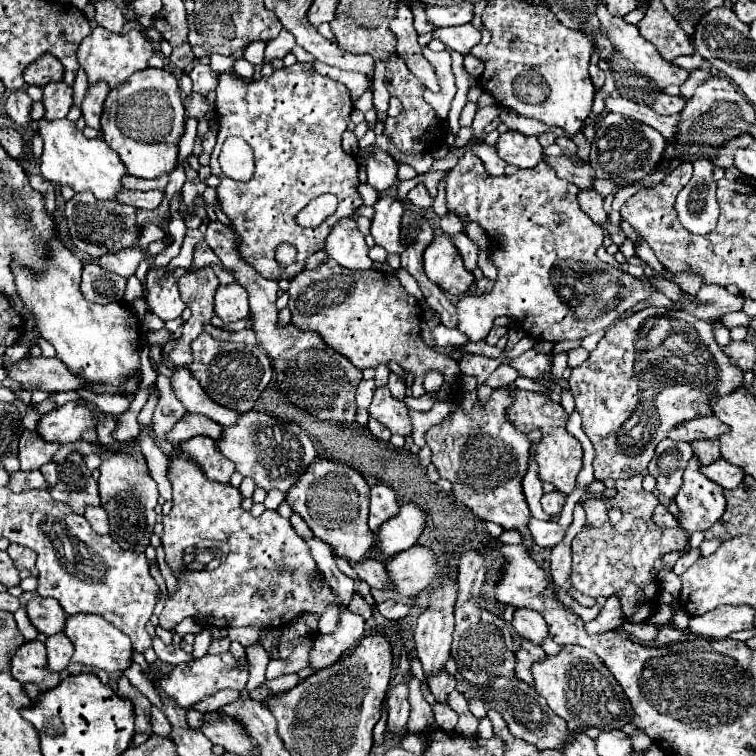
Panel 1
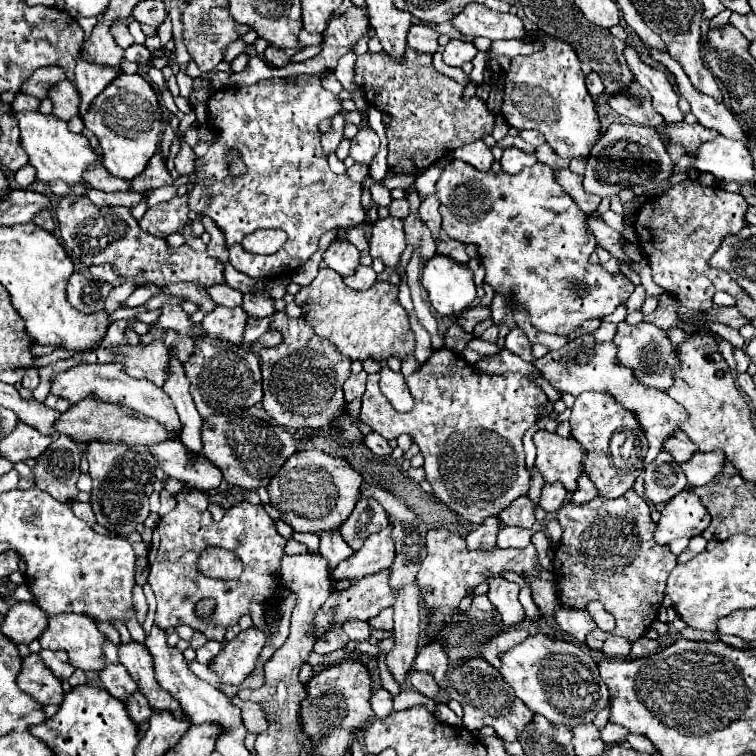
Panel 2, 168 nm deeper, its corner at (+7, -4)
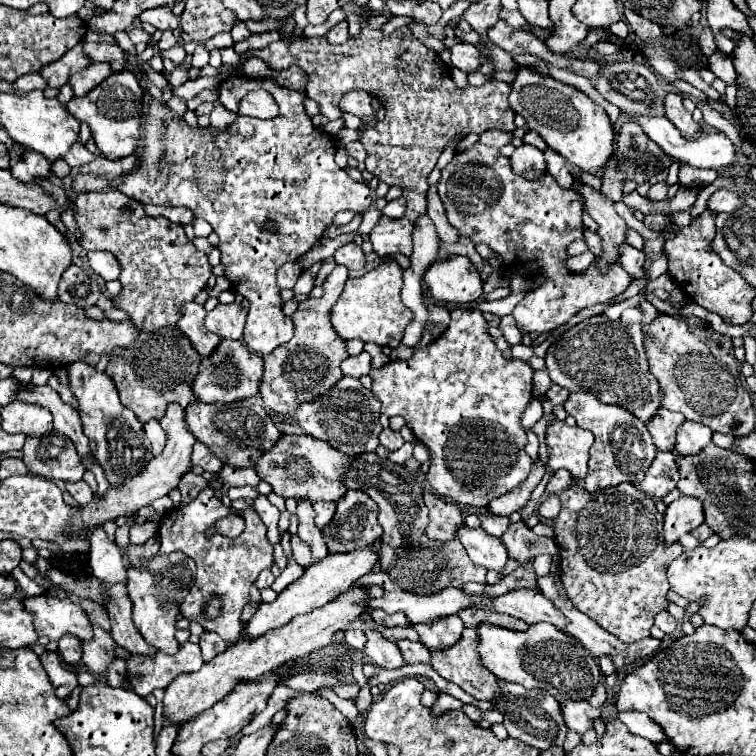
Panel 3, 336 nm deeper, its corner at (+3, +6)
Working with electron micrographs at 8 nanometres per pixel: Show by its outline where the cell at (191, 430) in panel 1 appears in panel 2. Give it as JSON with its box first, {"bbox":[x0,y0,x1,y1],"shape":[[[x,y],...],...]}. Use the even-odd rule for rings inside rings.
{"bbox":[56,397,172,447],"shape":[[[92,397],[72,405],[66,413],[62,413],[60,419],[56,421],[56,433],[72,437],[72,441],[76,441],[76,443],[90,443],[92,439],[100,439],[100,441],[120,441],[120,443],[128,443],[128,445],[148,445],[148,447],[152,443],[162,443],[172,437],[172,435],[168,435],[168,431],[164,431],[164,427],[160,427],[160,423],[156,423],[136,411],[130,411],[124,405],[104,403],[104,401],[92,399]]]}

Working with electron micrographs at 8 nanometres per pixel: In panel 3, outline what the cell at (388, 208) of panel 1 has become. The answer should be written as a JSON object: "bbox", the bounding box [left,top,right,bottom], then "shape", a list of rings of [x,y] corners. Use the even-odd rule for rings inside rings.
{"bbox":[370,217,412,259],"shape":[[[380,217],[376,227],[370,233],[374,251],[384,259],[394,253],[410,255],[412,253],[412,223],[406,217],[390,219]]]}

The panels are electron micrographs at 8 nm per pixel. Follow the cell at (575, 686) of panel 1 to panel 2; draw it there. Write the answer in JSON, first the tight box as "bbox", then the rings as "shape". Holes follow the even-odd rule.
{"bbox":[500,633,610,727],"shape":[[[536,633],[518,647],[502,653],[500,661],[500,673],[516,691],[518,699],[534,713],[544,715],[550,723],[578,727],[592,709],[600,711],[610,703],[610,691],[598,673],[598,663],[576,643]]]}

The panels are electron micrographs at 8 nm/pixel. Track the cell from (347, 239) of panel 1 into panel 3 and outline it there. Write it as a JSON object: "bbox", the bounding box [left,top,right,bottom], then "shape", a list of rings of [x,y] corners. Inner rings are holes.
{"bbox":[334,243,366,269],"shape":[[[346,243],[342,247],[336,249],[334,253],[334,261],[348,267],[348,269],[364,269],[366,265],[366,255],[362,253],[362,249],[354,243]]]}

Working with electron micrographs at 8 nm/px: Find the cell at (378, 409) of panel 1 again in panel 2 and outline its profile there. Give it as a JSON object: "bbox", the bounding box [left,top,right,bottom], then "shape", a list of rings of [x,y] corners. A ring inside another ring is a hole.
{"bbox":[360,349,548,523],"shape":[[[440,349],[412,375],[406,377],[406,385],[414,397],[414,409],[408,413],[398,413],[390,401],[382,395],[378,387],[380,375],[368,375],[366,393],[362,399],[360,419],[380,433],[384,439],[396,439],[406,433],[420,447],[424,455],[426,479],[434,489],[434,495],[446,503],[452,511],[462,515],[468,523],[484,523],[492,515],[500,515],[514,499],[528,493],[530,475],[524,467],[522,435],[536,423],[540,405],[548,403],[544,391],[520,373],[502,375],[482,375],[476,373],[470,363],[462,359],[460,353]]]}

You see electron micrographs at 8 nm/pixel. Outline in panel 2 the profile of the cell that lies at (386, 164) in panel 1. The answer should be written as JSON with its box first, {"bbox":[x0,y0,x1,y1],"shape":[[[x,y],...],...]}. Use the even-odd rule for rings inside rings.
{"bbox":[350,127,380,167],"shape":[[[364,127],[364,129],[358,129],[358,135],[352,139],[350,157],[356,163],[364,163],[370,167],[372,159],[378,155],[378,149],[380,149],[378,135],[370,127]]]}

